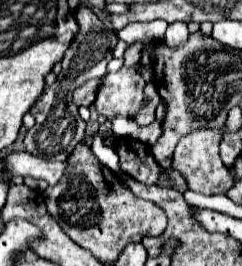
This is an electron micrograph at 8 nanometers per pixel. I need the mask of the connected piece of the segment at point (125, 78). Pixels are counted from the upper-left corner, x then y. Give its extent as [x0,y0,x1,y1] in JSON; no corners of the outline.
[94,66,146,122]

